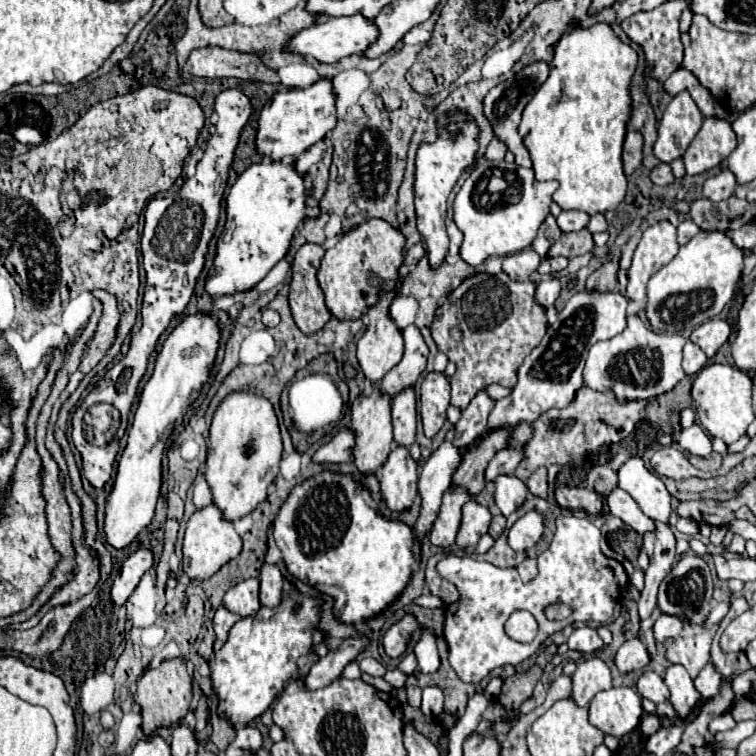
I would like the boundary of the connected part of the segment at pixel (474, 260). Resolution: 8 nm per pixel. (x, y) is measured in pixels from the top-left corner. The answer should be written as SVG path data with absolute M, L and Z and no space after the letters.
M480 159L454 199L454 223L464 233L460 257L468 265L480 265L492 255L506 257L530 247L538 227L550 213L548 207L556 189L556 181L536 181L532 169L506 161Z

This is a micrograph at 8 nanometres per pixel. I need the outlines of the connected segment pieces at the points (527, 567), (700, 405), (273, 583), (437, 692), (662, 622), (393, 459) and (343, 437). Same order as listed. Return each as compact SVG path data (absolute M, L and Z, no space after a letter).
M524 559L518 567L518 573L520 573L520 579L524 581L524 583L528 583L528 581L532 581L536 575L538 575L538 565L536 565L536 559Z
M714 363L714 365L704 367L692 385L692 397L694 397L696 413L700 417L702 427L712 437L720 437L726 443L738 441L746 433L748 425L754 421L750 389L752 389L750 377L732 365Z
M264 563L260 571L260 605L274 609L280 605L280 593L282 593L282 573L276 565Z
M426 687L422 691L422 713L428 717L438 717L444 707L444 695L440 687Z
M660 615L660 619L654 623L654 639L656 639L656 643L664 643L666 639L678 637L678 633L682 631L684 625L686 625L686 623L680 621L678 617Z
M394 447L392 449L386 463L378 471L378 481L380 481L382 499L384 499L384 503L388 505L390 511L402 513L402 511L412 507L412 503L414 503L414 499L418 495L418 463L408 455L406 447Z
M340 429L340 433L334 435L334 439L326 445L322 445L314 453L314 463L318 465L338 465L352 459L352 447L354 447L354 435L350 429Z

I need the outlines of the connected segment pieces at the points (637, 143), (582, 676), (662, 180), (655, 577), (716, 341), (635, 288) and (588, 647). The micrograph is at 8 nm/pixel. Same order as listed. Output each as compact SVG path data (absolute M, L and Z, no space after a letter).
M626 133L622 161L624 161L626 175L632 175L632 171L642 165L642 135L640 133Z
M590 657L578 663L578 669L572 675L572 699L580 707L588 707L596 693L610 689L612 677L608 665L600 657Z
M660 163L658 167L654 167L650 171L650 179L656 183L656 185L670 185L674 181L674 175L672 175L672 169L668 163Z
M656 523L656 531L644 535L644 551L650 557L650 565L644 571L646 573L646 583L644 583L640 601L638 601L638 613L640 613L642 621L648 619L650 613L654 611L658 585L676 561L674 545L676 545L674 533L664 523Z
M716 317L696 327L690 335L690 341L696 343L708 357L714 357L714 353L728 341L728 337L730 337L730 325Z
M662 221L658 225L652 225L644 231L634 257L632 265L628 269L628 299L632 301L642 301L646 303L646 285L660 267L664 267L668 261L674 259L678 253L678 243L676 243L676 227L668 221Z
M580 627L576 629L570 639L568 639L568 647L576 649L576 651L584 651L584 653L592 653L604 647L598 631L594 627Z

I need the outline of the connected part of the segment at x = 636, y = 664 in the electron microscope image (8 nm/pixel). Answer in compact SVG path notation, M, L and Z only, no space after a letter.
M632 637L632 639L628 639L618 651L616 651L616 659L614 659L614 663L616 663L616 667L618 667L618 671L624 675L624 673L632 673L634 669L644 669L646 665L648 665L648 661L650 661L650 657L648 657L648 651L646 651L646 647L642 645L642 641L640 639L636 639L636 637Z

